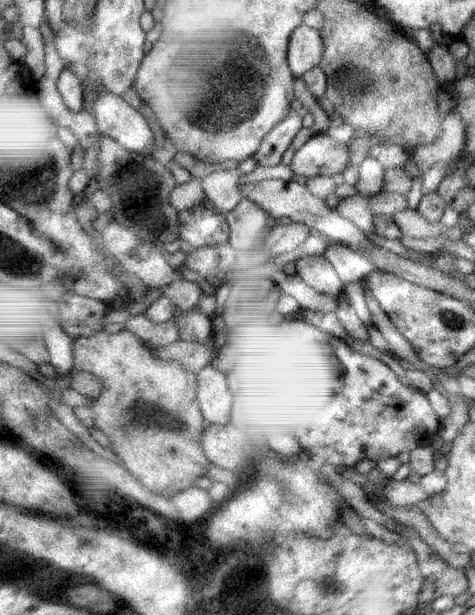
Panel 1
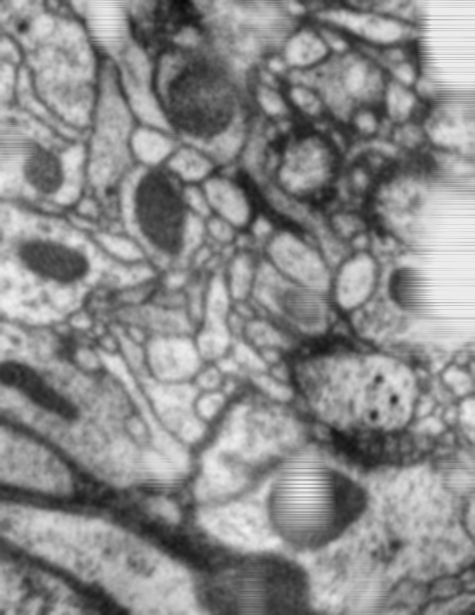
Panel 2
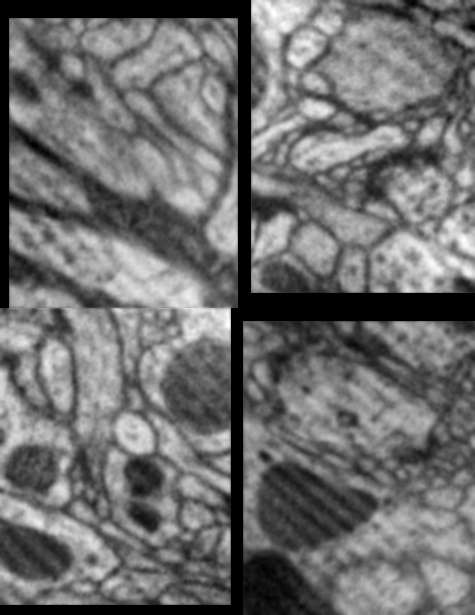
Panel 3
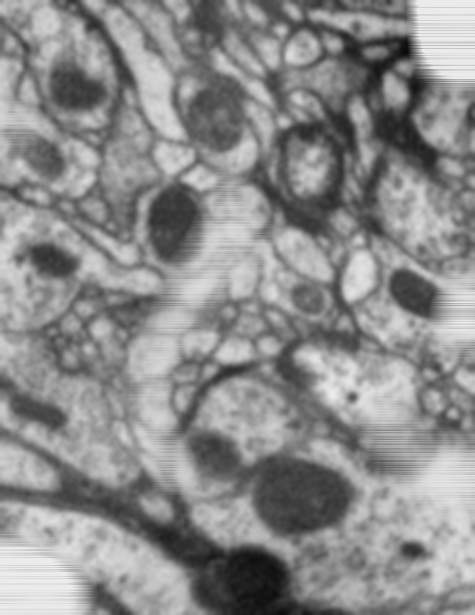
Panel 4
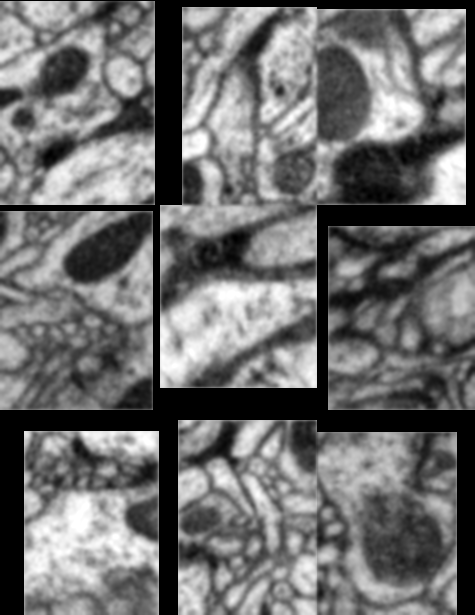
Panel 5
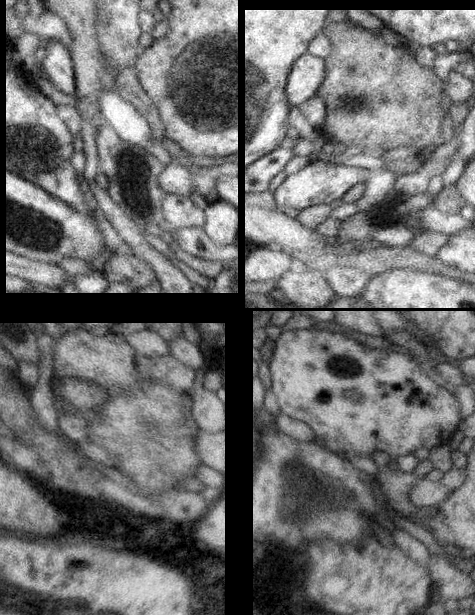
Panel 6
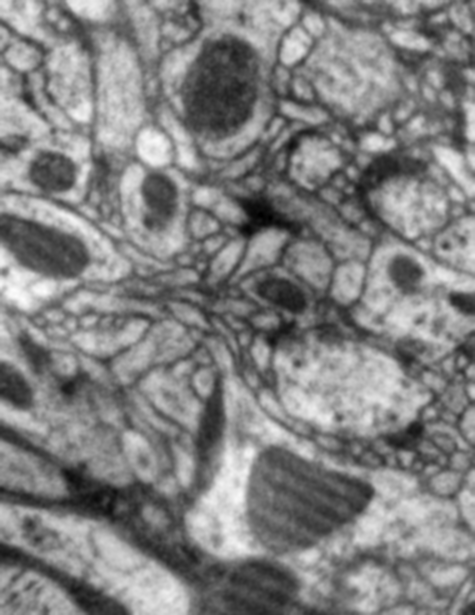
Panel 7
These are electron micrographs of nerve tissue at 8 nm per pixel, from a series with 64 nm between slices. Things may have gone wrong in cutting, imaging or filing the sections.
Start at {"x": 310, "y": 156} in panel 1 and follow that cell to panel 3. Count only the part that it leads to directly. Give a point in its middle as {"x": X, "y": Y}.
{"x": 324, "y": 149}

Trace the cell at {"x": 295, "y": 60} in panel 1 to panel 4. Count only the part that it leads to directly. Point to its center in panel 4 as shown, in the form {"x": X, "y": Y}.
{"x": 304, "y": 48}

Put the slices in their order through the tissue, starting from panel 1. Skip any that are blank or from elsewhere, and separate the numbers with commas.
1, 6, 3, 7, 5, 2, 4

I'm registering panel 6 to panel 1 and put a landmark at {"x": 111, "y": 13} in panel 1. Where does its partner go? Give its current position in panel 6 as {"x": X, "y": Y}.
{"x": 105, "y": 2}

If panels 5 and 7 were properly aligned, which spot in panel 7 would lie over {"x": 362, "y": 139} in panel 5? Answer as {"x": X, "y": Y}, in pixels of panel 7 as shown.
{"x": 264, "y": 552}

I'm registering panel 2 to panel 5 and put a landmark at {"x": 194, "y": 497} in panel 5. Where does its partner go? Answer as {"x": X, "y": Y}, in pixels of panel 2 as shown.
{"x": 293, "y": 277}

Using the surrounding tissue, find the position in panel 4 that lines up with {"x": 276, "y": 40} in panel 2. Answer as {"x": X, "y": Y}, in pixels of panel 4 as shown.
{"x": 276, "y": 46}

